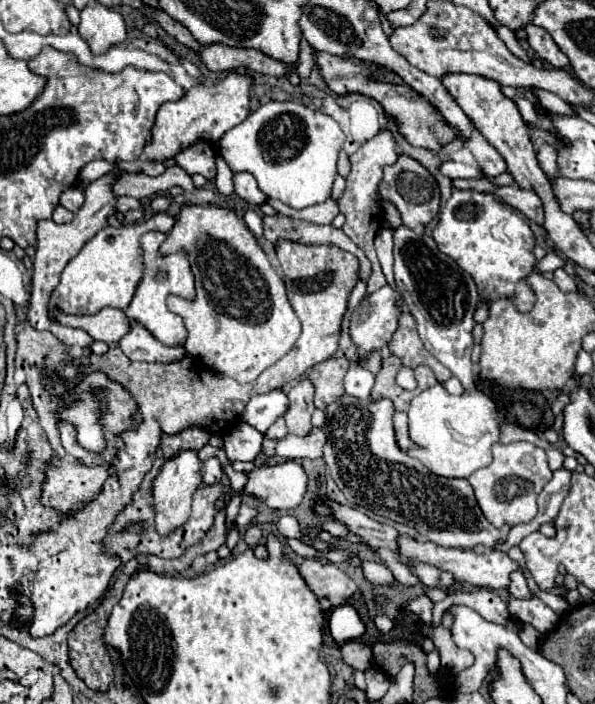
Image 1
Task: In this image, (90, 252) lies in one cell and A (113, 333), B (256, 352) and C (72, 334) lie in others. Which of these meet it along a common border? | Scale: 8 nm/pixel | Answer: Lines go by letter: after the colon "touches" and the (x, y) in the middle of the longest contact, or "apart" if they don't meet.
A: touches (86, 314)
B: touches (171, 227)
C: touches (64, 268)

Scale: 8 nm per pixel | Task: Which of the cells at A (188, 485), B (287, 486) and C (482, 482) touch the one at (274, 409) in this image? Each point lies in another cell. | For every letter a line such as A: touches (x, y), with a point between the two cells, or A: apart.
A: apart
B: apart
C: apart

